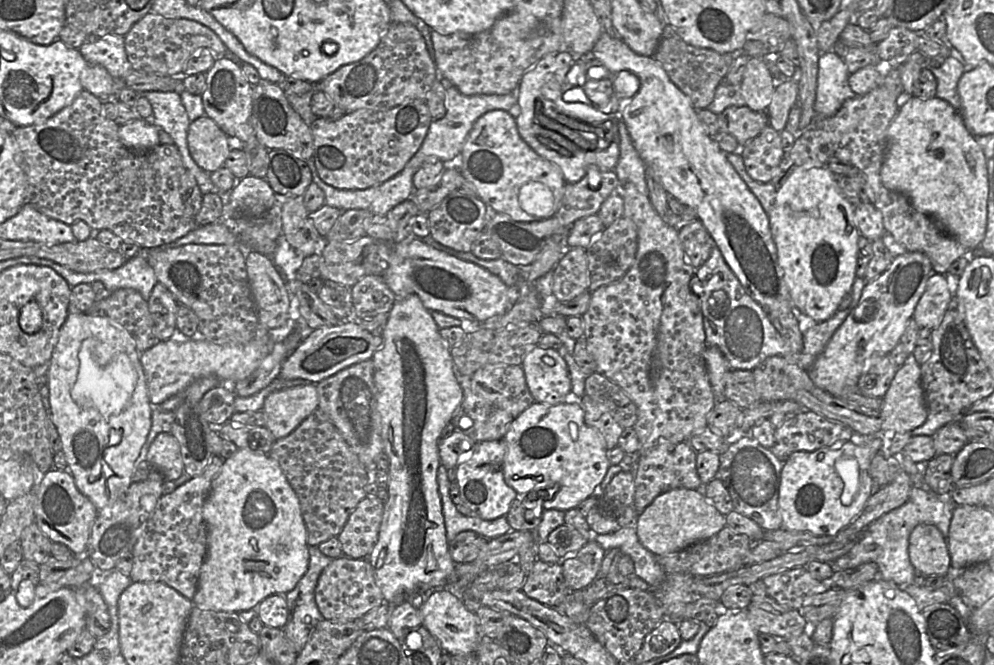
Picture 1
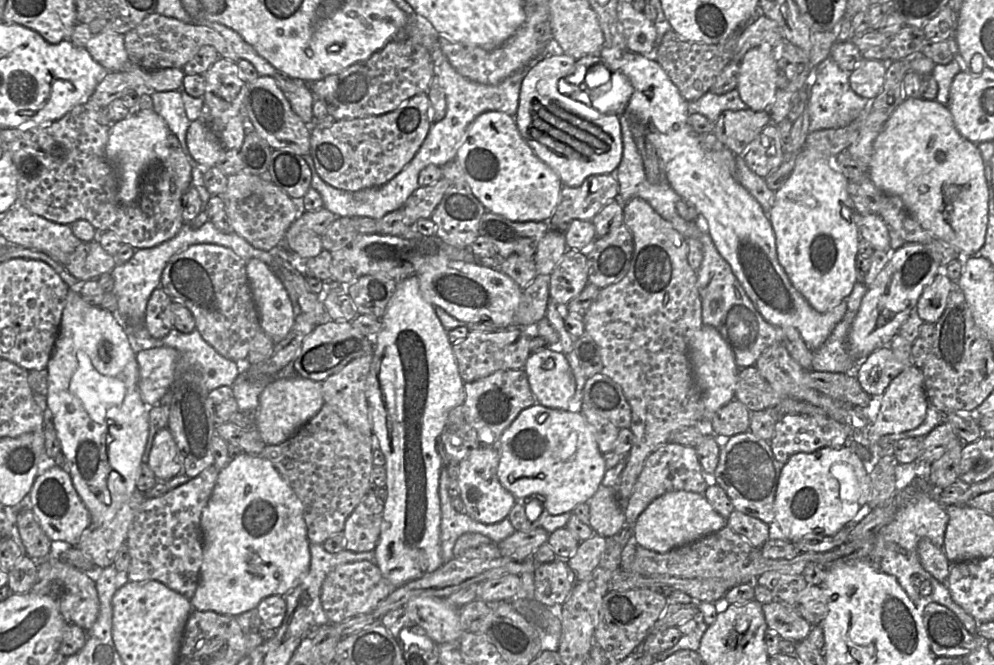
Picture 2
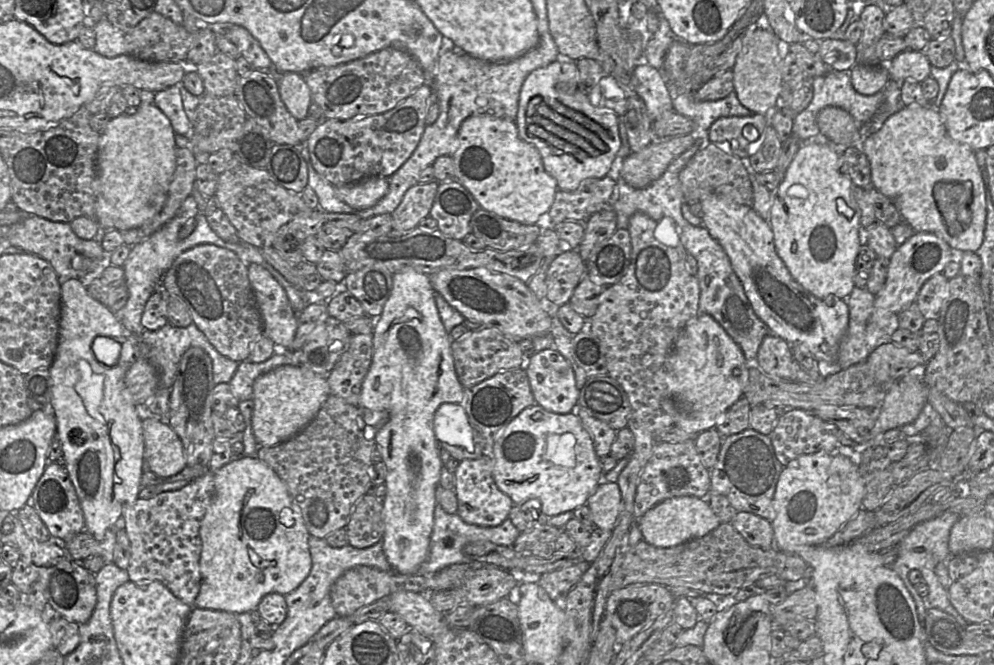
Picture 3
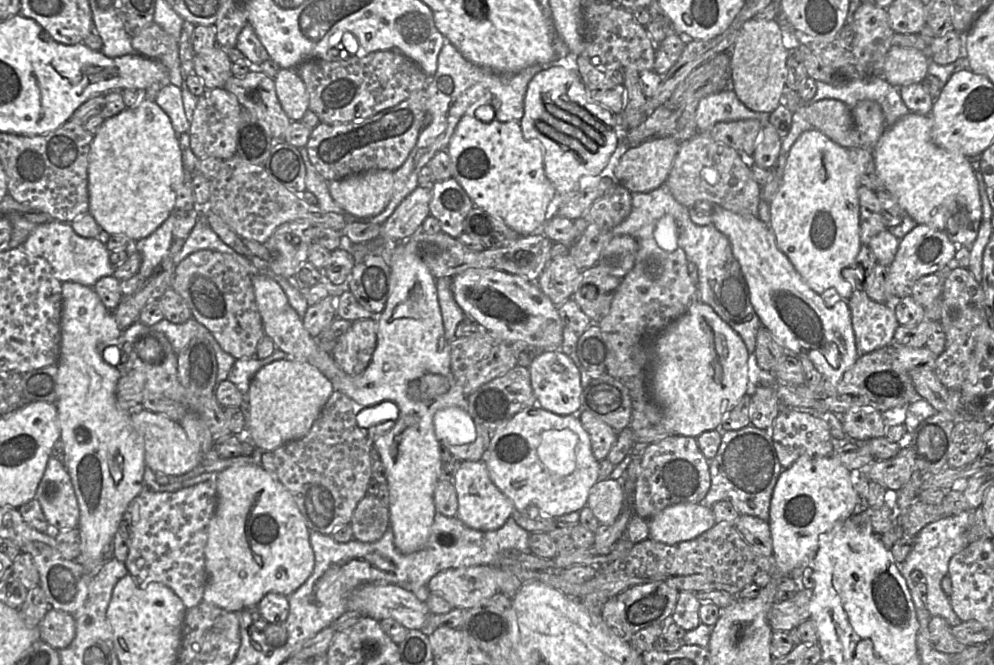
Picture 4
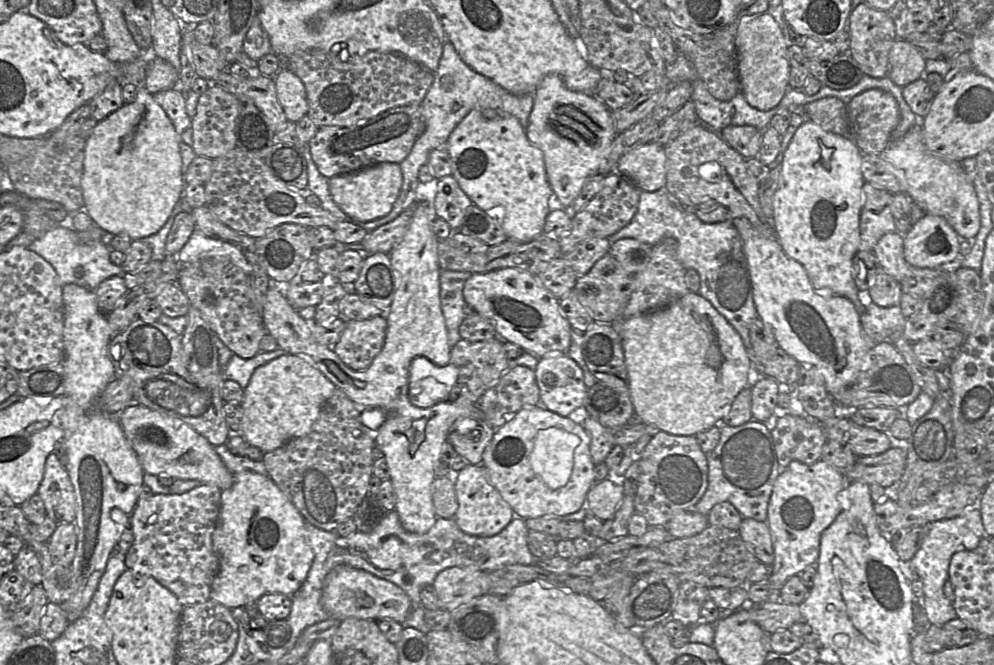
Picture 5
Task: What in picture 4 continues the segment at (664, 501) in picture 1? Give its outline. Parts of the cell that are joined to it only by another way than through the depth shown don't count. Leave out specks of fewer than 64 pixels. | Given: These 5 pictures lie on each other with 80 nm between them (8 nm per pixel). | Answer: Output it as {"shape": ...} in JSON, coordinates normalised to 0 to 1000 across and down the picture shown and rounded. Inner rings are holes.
{"shape":[[[705,756],[673,761],[652,783],[653,808],[671,820],[693,814],[720,788],[716,764]]]}

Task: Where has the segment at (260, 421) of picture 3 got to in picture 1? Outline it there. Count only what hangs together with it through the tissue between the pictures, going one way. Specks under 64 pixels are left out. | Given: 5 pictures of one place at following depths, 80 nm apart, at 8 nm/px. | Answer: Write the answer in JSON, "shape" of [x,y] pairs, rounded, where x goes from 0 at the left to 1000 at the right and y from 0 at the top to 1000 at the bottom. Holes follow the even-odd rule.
{"shape":[[[318,577],[298,580],[272,592],[266,605],[268,644],[278,662],[293,653],[316,617],[321,598]]]}

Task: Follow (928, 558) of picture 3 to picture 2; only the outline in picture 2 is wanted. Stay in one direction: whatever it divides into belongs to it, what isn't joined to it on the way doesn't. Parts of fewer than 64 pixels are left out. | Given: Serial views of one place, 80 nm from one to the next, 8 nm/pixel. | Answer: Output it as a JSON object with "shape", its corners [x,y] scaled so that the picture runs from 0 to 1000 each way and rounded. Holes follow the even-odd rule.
{"shape":[[[914,729],[908,737],[901,740],[900,747],[907,750],[906,764],[898,783],[887,792],[881,802],[880,821],[873,836],[885,838],[885,857],[901,868],[903,877],[920,905],[922,913],[924,905],[926,905],[927,896],[924,890],[924,884],[919,878],[918,868],[924,863],[927,865],[929,871],[935,872],[938,881],[938,892],[936,896],[930,898],[931,911],[936,905],[942,905],[955,914],[967,932],[976,953],[984,955],[984,937],[982,932],[958,901],[952,877],[946,877],[929,854],[923,832],[924,815],[929,808],[934,809],[943,823],[949,824],[951,800],[955,785],[953,761],[947,753],[939,752],[934,741],[929,741],[920,729]]]}

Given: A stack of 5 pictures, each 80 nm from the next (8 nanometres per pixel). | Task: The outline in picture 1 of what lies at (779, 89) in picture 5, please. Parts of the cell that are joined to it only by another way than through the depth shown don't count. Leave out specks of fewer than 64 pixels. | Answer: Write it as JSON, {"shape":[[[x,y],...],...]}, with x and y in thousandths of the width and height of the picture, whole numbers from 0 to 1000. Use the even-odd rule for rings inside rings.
{"shape":[[[755,86],[744,131],[749,159],[761,168],[772,165],[780,132],[767,86]]]}

